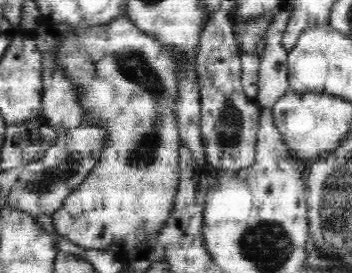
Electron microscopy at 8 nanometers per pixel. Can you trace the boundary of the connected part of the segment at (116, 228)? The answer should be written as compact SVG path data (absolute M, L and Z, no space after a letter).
M127 16L115 18L111 23L101 24L97 26L73 27L63 40L56 46L53 52L55 56L55 64L63 69L63 74L67 80L71 81L72 88L79 93L79 102L83 107L83 120L87 125L99 125L107 133L104 139L104 146L99 162L79 184L79 186L67 198L60 210L57 210L51 219L56 231L65 239L70 240L73 244L83 247L84 249L113 251L119 256L125 256L135 248L139 247L144 240L151 239L153 235L159 235L164 228L164 224L170 218L175 206L175 192L179 184L179 158L181 139L179 136L179 127L175 116L175 100L176 100L176 79L177 66L176 58L172 56L171 49L167 45L163 45L161 41L155 40L151 34L144 33L135 23Z

